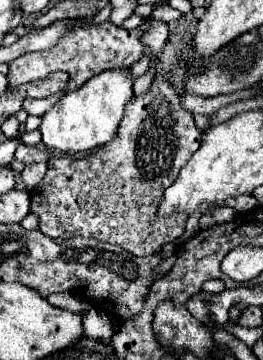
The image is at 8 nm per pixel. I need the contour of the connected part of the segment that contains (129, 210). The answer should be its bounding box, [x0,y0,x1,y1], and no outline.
[31,79,201,257]

